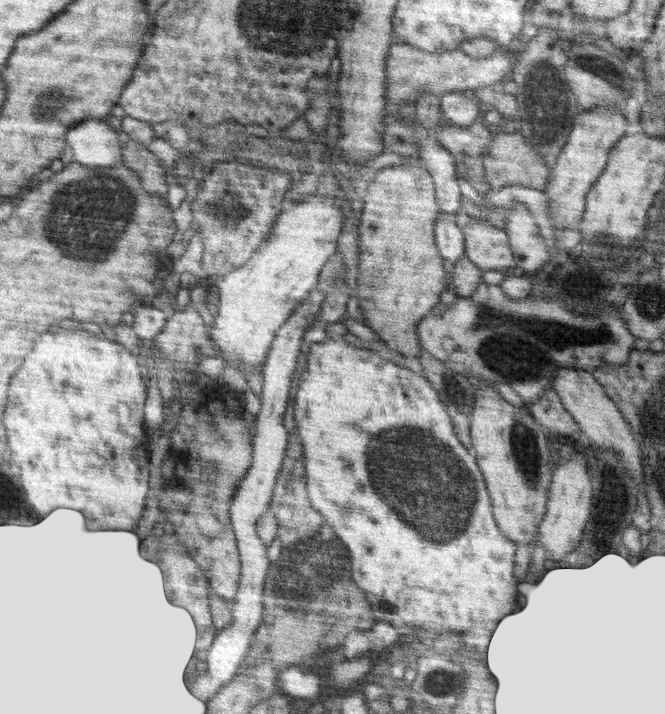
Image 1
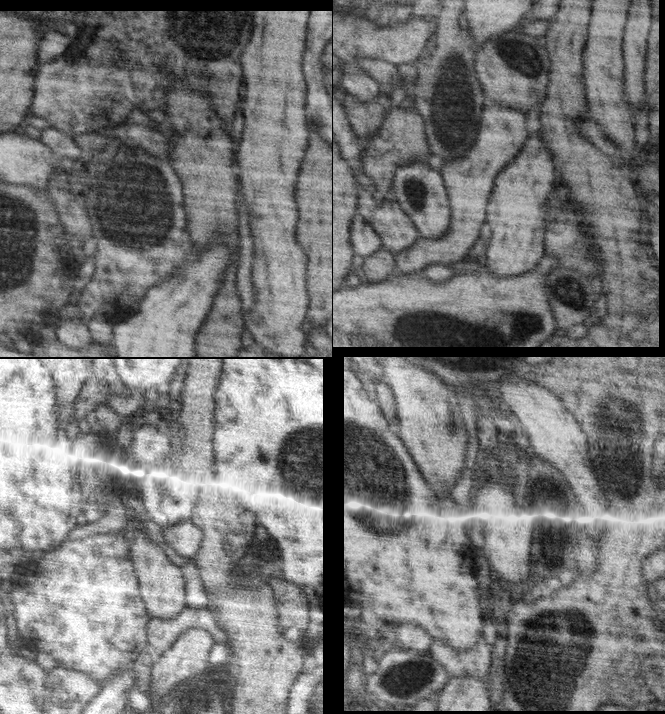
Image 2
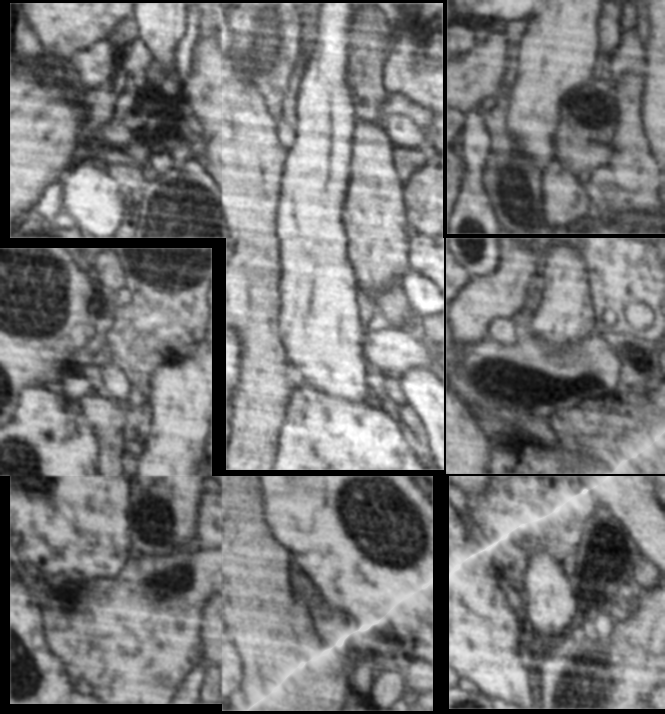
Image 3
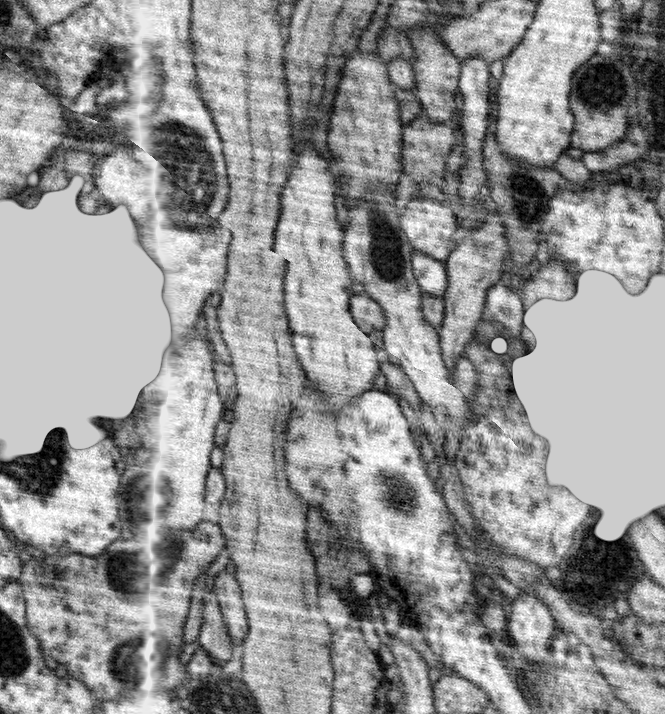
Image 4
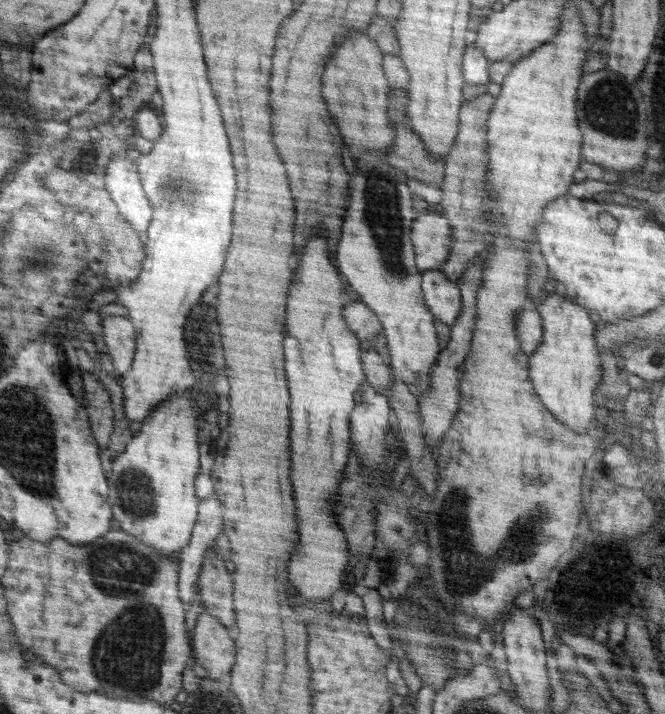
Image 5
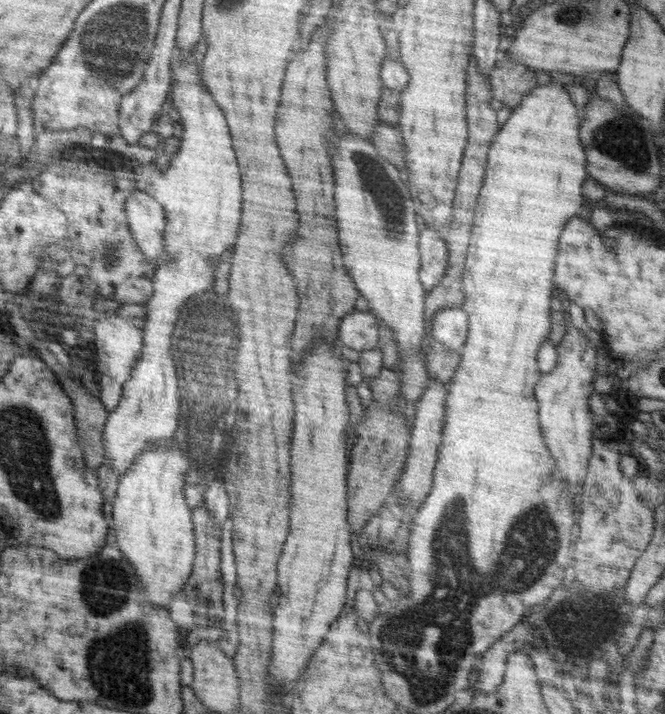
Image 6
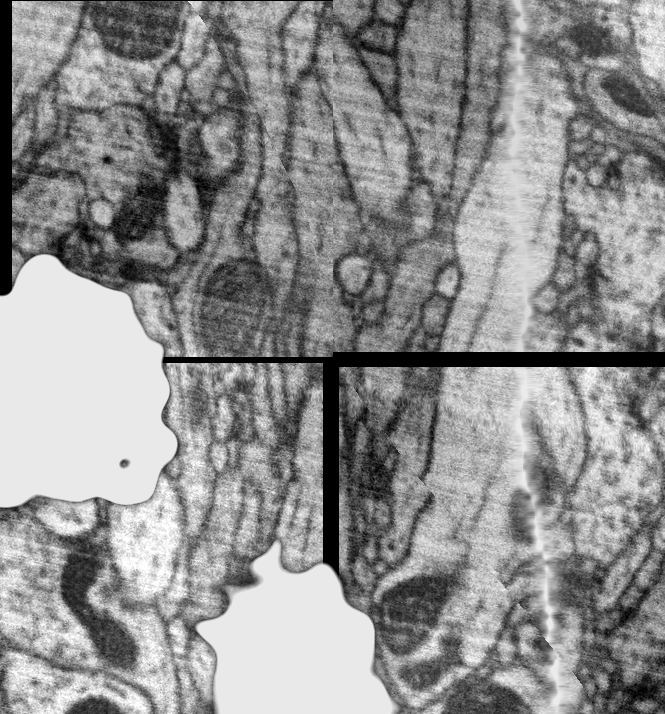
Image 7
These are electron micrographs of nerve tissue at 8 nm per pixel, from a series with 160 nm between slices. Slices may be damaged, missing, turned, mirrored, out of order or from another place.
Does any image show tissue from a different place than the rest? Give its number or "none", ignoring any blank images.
none

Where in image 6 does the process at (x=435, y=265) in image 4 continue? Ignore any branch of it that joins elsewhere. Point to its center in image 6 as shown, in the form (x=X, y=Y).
(x=450, y=327)

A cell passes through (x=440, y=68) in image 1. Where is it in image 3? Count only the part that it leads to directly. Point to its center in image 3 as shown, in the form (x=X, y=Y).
(x=462, y=82)

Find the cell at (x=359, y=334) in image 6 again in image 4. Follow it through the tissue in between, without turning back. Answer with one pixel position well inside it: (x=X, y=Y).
(x=370, y=318)

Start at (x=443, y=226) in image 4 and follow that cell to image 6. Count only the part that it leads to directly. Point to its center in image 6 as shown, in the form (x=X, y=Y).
(x=434, y=253)

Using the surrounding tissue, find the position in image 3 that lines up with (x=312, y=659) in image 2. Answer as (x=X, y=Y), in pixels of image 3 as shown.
(x=354, y=687)

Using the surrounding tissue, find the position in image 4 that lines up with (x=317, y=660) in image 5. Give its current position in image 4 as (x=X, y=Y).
(x=324, y=658)

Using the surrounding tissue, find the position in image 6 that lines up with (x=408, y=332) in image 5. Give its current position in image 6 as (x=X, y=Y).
(x=413, y=347)

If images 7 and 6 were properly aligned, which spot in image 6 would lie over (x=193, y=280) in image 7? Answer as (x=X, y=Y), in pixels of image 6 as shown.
(x=169, y=314)

